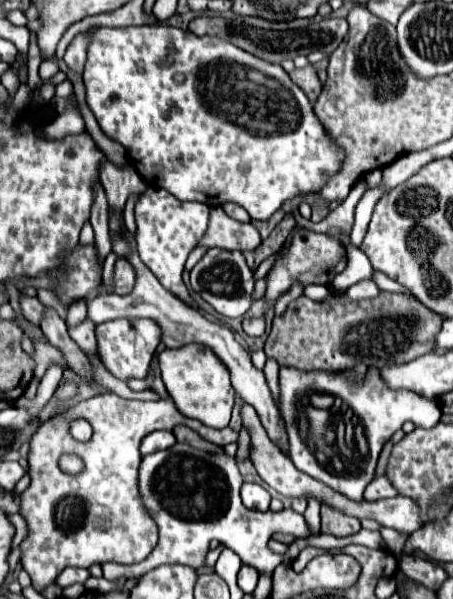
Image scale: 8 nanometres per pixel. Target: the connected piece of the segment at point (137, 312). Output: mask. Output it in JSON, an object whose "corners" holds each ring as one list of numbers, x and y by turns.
{"corners":[[124,231,124,239,132,245,132,255,130,255,130,263,134,265,136,269,136,287,130,295,120,296,117,294,102,293,88,299,88,319,94,321,96,325,98,323,104,323,104,321,112,321,112,319,120,319,120,317,144,317,144,319,152,319,160,325,160,331,162,331,162,343,166,347,182,347,182,345,188,345,188,343,198,343,198,345,206,345,214,351,214,355,226,365,226,369,230,371,230,381,234,385,234,391,246,401,250,403,268,437,272,437,272,443,274,441,284,441,284,451,288,455,288,437,286,437,286,431,284,431,284,423,282,423,282,417,280,417,280,411,276,407,276,403,272,401,272,393,268,389,268,383,266,383,266,377,260,369,256,369,252,365,252,359,250,359,250,353,248,349,244,349,236,339,234,339,234,333,228,325,224,323,214,323,214,321,208,321,200,311,184,305,180,299,176,299,170,291,166,291,160,281,152,275,152,271,140,261,138,257,138,251,136,251,136,245,134,245,134,239,130,237,128,231]]}

